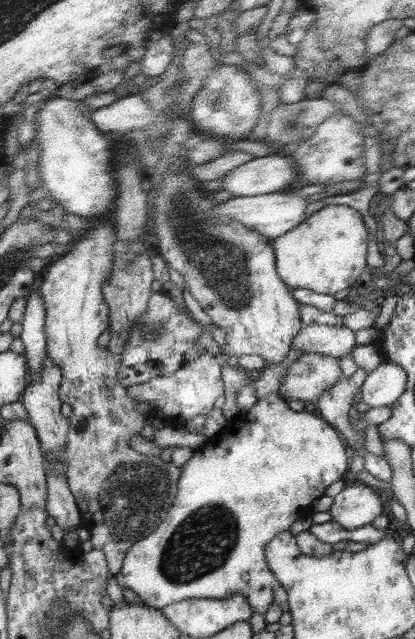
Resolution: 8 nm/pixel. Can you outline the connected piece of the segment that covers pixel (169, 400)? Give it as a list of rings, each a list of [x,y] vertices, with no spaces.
[[[207,351],[198,358],[187,361],[181,370],[177,370],[171,376],[159,376],[129,387],[130,394],[137,397],[138,401],[147,402],[151,408],[161,410],[165,416],[179,418],[184,424],[194,416],[209,414],[223,390],[222,369],[217,362],[217,356]]]

